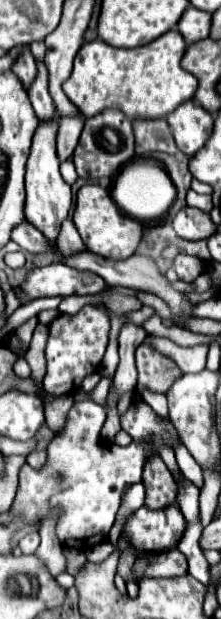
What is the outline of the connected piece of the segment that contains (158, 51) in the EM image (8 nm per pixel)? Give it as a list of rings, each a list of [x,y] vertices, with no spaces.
[[[177,29],[135,49],[111,47],[101,39],[83,43],[77,51],[73,73],[63,83],[63,91],[85,117],[93,117],[109,107],[123,111],[131,121],[167,117],[177,105],[193,99],[197,89],[197,79],[179,65],[185,49],[187,45]]]

